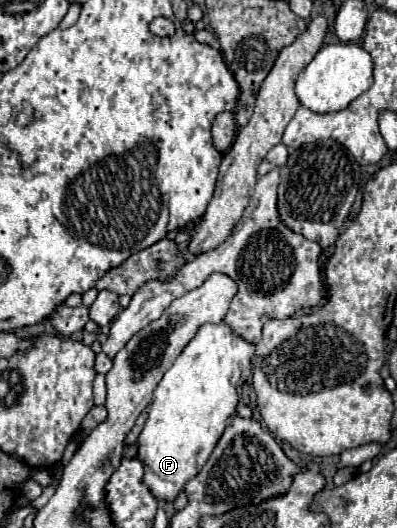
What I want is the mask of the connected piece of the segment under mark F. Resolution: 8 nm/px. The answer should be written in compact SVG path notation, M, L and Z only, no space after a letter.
M203 325L197 335L187 343L183 353L175 359L173 367L165 373L165 377L159 381L155 387L153 403L149 405L149 415L147 423L139 435L137 447L137 459L143 463L145 473L143 473L143 483L149 487L149 491L163 501L175 501L177 495L183 491L185 483L191 481L205 461L209 459L211 451L215 449L221 433L225 431L227 421L233 417L239 393L237 387L243 381L243 373L251 369L251 359L255 353L255 345L249 341L237 337L229 325Z

